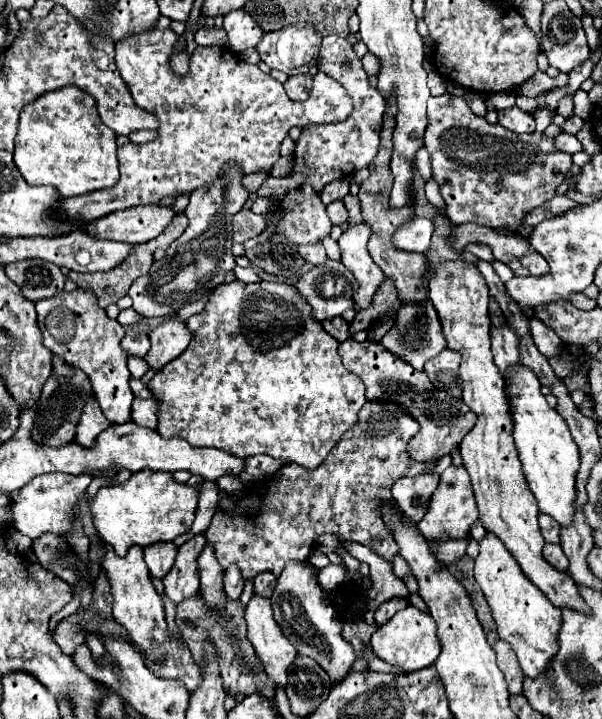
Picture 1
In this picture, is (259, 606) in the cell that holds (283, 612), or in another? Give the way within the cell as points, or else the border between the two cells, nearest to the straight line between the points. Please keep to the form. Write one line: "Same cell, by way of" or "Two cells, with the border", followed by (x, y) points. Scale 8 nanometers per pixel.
Two cells, with the border (270, 598), (274, 619), (280, 625), (284, 635), (294, 644), (299, 654)

